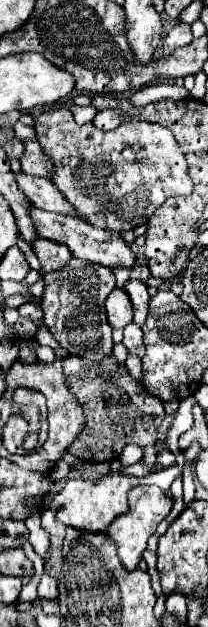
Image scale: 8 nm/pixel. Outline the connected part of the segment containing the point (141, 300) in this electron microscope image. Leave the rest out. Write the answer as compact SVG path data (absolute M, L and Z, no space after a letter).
M129 279L125 285L123 285L125 293L129 295L131 303L133 303L133 321L137 325L143 325L145 323L145 317L147 317L147 303L149 303L149 293L147 293L147 285L143 281L135 281L135 279Z

